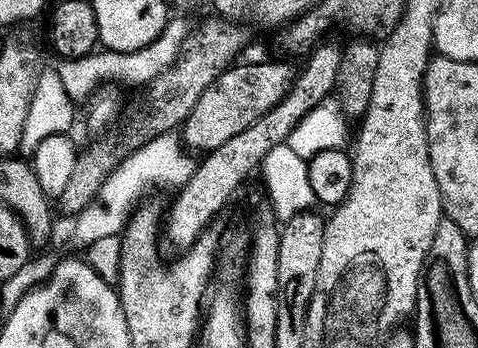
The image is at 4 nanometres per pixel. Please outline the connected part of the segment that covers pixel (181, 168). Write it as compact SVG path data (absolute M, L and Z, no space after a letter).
M176 132L162 133L142 143L139 149L128 158L126 156L115 170L108 174L94 199L74 216L69 241L75 248L85 251L97 239L118 236L127 224L132 209L138 204L137 197L149 185L169 185L173 189L180 189L192 178L198 160L186 152Z

